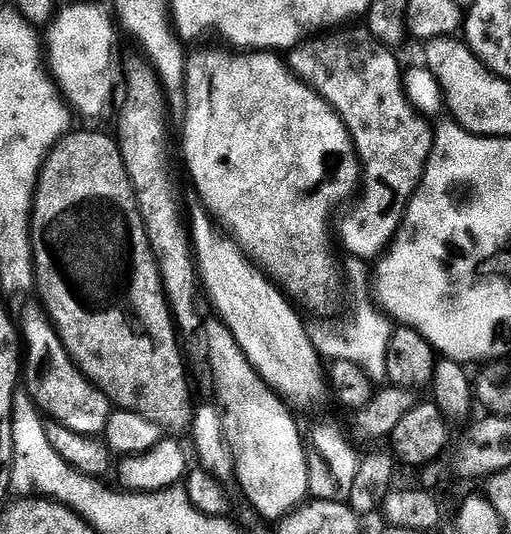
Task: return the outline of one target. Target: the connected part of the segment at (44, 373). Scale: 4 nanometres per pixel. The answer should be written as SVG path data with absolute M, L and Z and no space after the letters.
M32 323L28 327L28 355L26 351L28 393L51 422L60 423L79 435L103 436L114 412L112 404L108 402L108 398L102 394L100 388L95 387L76 368L64 347L64 342L56 334L55 326L44 323Z

